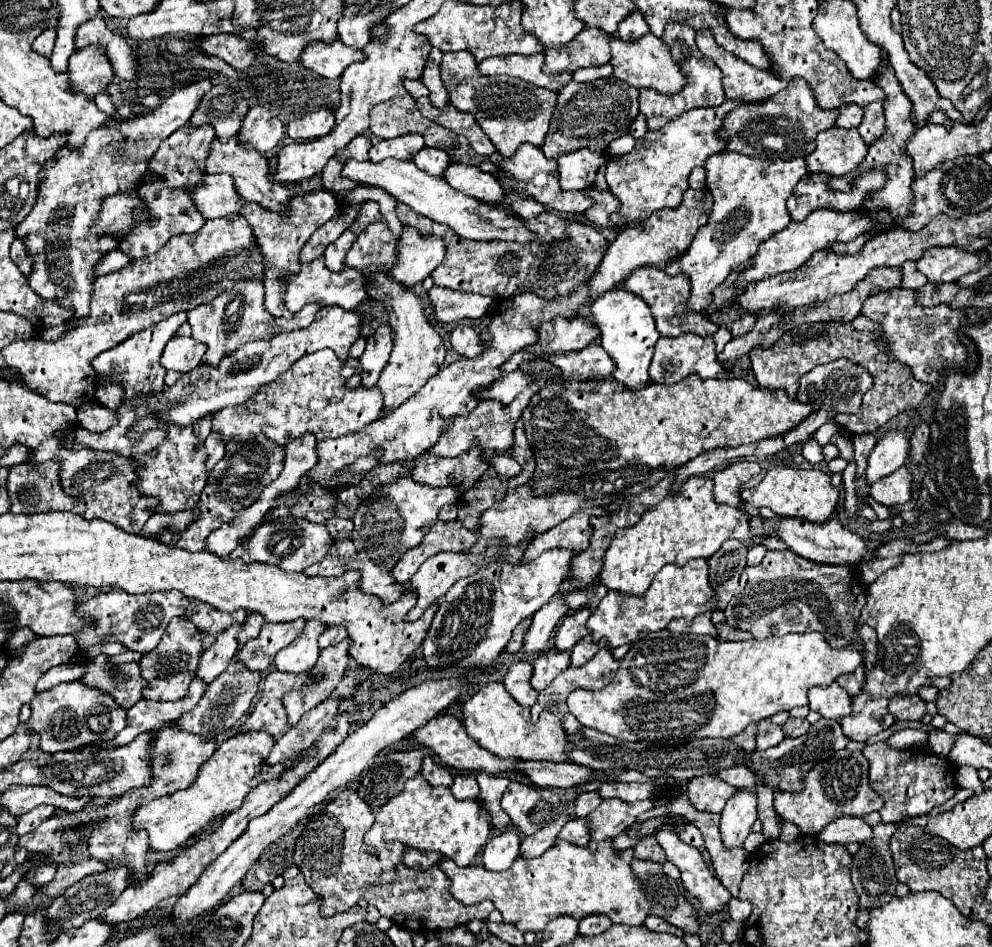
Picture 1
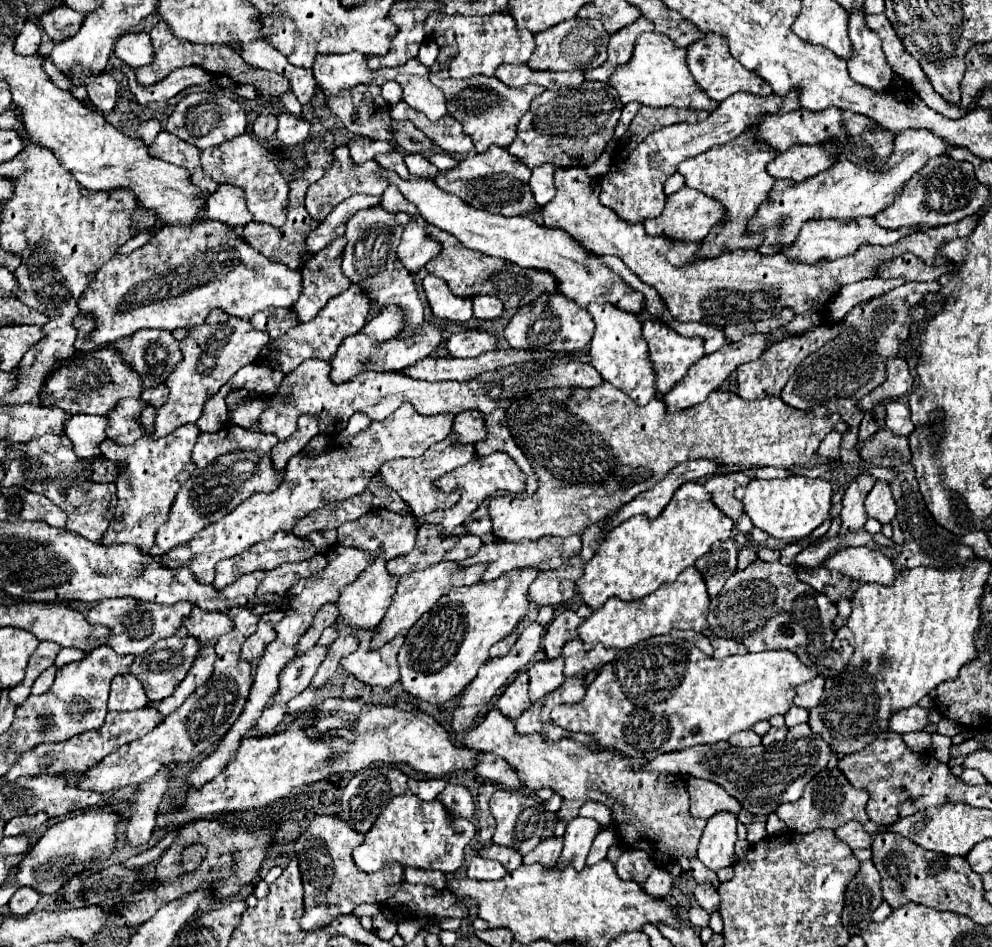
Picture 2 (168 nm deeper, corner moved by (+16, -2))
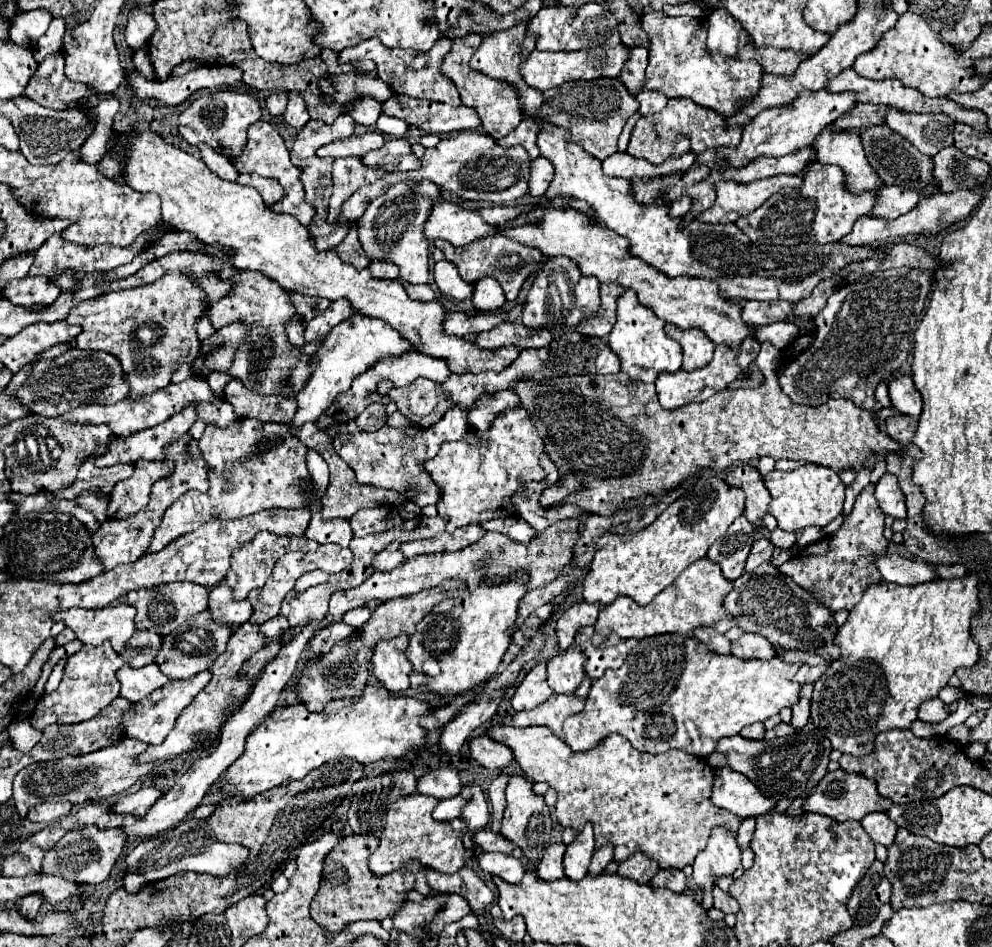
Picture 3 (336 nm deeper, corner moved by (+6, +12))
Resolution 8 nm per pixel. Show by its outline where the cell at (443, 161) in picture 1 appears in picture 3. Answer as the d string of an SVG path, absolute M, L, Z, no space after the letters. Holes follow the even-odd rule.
M392 138L382 148L370 150L370 154L364 156L364 162L368 166L386 166L390 172L398 170L418 170L420 160L412 152L412 144L406 138Z

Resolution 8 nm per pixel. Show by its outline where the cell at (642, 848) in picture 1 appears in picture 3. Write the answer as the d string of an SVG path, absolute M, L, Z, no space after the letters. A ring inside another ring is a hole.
M630 854L630 858L626 858L624 862L620 862L618 866L618 874L620 876L626 876L626 878L632 878L640 884L646 884L650 882L650 878L658 872L658 862L650 860L646 854Z

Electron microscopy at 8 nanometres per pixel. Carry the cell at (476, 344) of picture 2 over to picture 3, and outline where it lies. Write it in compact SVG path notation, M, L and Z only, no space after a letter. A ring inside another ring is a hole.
M502 322L488 332L480 332L474 336L474 344L484 350L498 350L504 346L518 348L542 348L552 340L550 332L544 328L526 328L516 322Z

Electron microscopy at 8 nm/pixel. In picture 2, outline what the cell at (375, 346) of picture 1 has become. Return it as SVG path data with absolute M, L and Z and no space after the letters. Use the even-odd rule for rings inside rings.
M388 306L382 308L364 328L362 334L374 338L374 340L388 340L394 338L402 328L404 328L404 308L396 308L396 306Z

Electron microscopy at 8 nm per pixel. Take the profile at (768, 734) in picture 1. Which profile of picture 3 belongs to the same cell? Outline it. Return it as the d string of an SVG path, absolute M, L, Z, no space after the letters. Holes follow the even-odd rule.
M756 722L756 724L750 724L750 726L742 728L740 736L746 736L746 738L758 738L758 740L762 740L762 738L764 738L764 732L766 732L764 724L762 724L762 722Z

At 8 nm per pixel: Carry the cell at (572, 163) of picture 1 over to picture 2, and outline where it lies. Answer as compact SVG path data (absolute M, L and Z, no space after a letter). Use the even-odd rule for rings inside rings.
M544 164L532 170L532 178L530 178L530 188L534 194L534 200L538 206L548 204L554 198L554 166L552 164Z

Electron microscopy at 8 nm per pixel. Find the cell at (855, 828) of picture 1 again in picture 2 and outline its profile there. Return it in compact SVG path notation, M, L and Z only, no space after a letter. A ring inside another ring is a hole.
M848 822L836 830L836 836L842 838L850 848L870 848L872 846L872 836L864 832L860 822Z

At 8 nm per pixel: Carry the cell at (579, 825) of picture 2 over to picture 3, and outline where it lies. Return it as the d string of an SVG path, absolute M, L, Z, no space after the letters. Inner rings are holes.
M588 822L582 832L576 836L572 844L568 844L566 854L564 854L564 874L570 880L582 880L588 872L590 860L594 854L594 834L592 834L592 824Z

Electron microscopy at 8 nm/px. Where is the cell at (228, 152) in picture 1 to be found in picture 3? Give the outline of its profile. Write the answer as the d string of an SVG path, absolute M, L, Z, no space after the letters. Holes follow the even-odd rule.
M258 120L254 122L250 128L248 128L248 144L246 148L242 150L240 156L232 156L230 158L234 168L244 174L244 172L256 172L260 176L268 176L268 178L274 178L280 182L280 186L284 188L284 198L278 200L272 210L274 212L286 212L286 214L292 214L300 224L308 224L312 218L314 218L314 208L310 204L304 202L304 186L300 182L300 168L296 168L292 162L290 162L290 152L284 144L284 138L270 126L270 122L266 120Z

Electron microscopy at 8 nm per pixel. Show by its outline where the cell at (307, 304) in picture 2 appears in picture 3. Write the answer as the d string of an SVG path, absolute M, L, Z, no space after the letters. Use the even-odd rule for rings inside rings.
M354 224L350 226L346 238L338 246L334 246L332 250L338 254L338 258L342 258L342 260L346 258L346 262L356 266L358 270L368 268L368 264L370 264L370 260L364 256L364 250L362 250L362 246L358 242L358 234L356 234L356 226Z

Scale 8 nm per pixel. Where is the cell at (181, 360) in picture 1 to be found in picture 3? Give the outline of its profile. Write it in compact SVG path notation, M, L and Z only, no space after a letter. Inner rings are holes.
M166 274L162 280L142 286L142 288L132 288L132 290L118 290L110 294L102 294L98 298L90 298L74 306L66 318L68 324L78 324L82 326L82 332L76 338L76 346L84 350L104 350L114 354L120 362L122 368L128 374L130 382L130 396L138 394L150 394L158 388L164 388L170 384L170 376L182 366L190 364L198 352L200 352L200 340L194 330L194 322L200 318L202 310L206 310L206 294L194 286L186 276L180 274Z

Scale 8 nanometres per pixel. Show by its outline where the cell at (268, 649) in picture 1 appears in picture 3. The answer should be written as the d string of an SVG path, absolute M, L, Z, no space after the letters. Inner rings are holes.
M274 616L274 618L266 620L260 628L260 632L270 640L276 640L282 634L282 630L286 630L286 618L282 618L282 616Z

